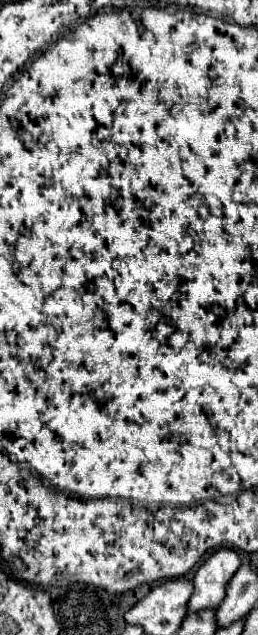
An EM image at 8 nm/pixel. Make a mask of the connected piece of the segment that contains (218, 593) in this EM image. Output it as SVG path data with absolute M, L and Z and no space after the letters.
M231 549L215 551L193 577L193 595L187 603L187 613L215 609L225 597L225 583L239 569L241 559Z

